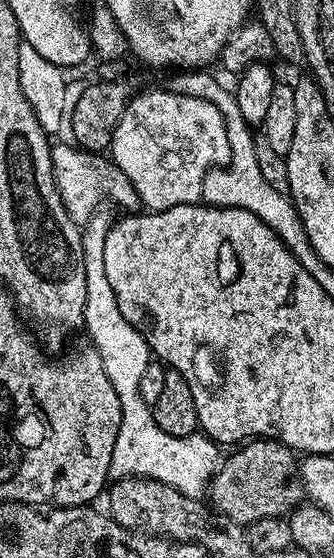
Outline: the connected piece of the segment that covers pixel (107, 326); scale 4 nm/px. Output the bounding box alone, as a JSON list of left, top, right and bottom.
[81,203,220,499]

